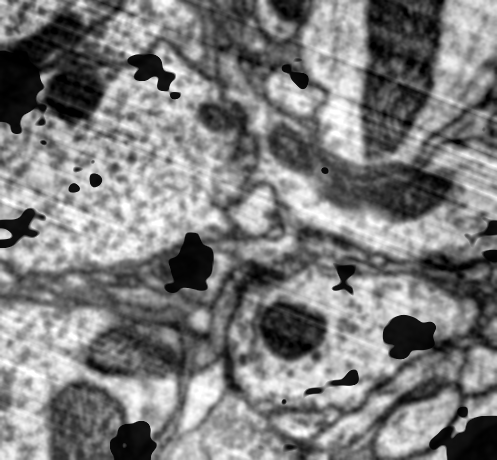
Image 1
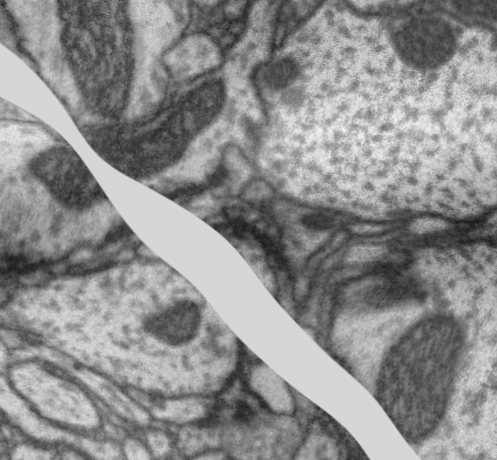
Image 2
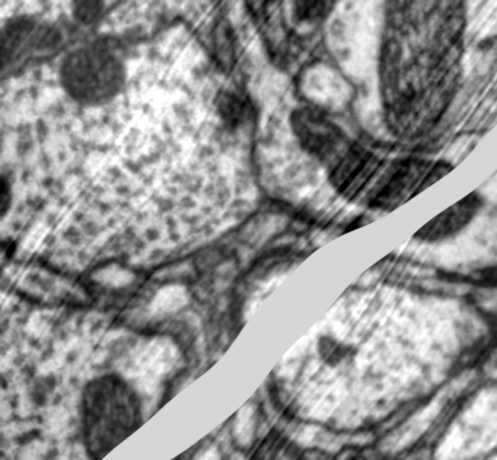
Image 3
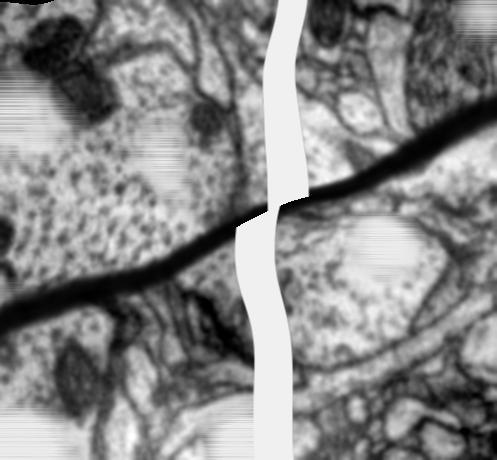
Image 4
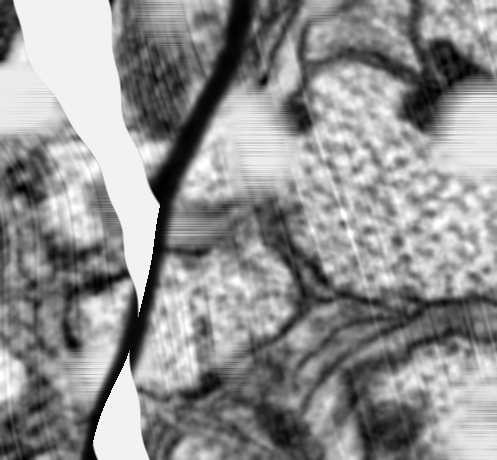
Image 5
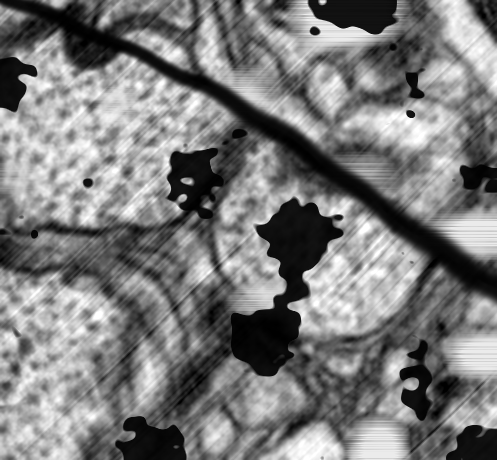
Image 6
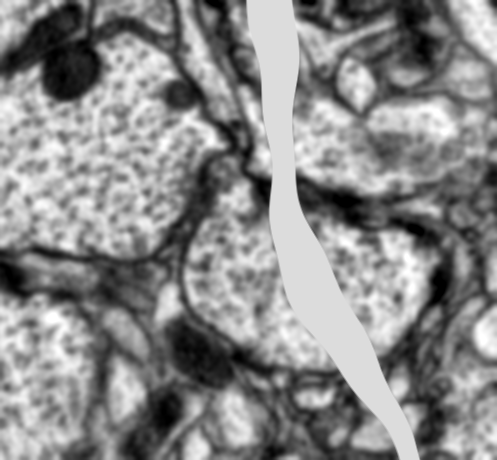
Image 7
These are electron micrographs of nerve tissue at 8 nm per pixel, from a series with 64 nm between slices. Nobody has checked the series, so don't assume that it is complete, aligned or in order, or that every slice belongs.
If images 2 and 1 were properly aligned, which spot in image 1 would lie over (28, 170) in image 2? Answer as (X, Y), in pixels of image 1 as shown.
(448, 193)

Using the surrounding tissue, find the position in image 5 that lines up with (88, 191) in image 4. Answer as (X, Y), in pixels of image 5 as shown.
(448, 194)

